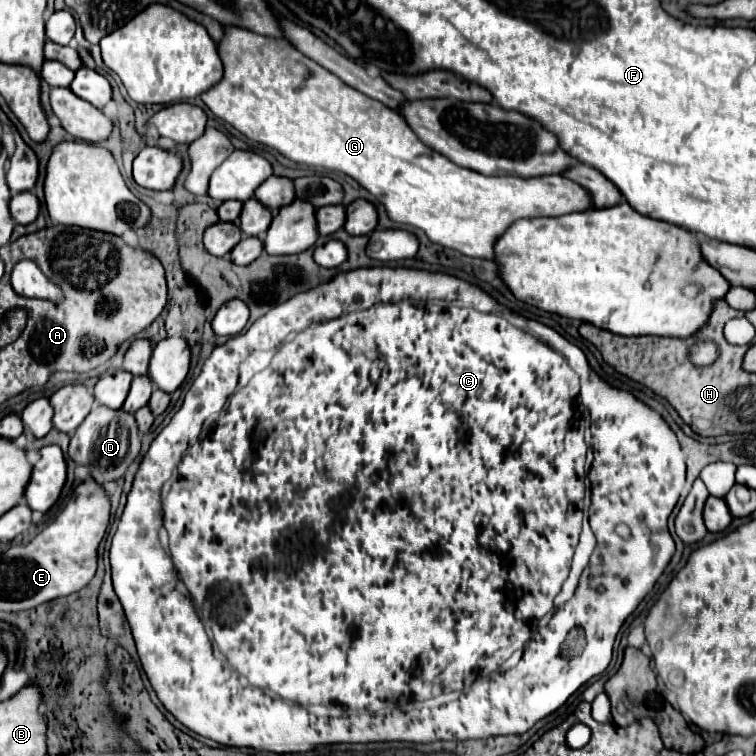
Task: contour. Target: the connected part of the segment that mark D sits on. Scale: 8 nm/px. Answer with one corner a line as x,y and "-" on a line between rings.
99,404
93,406
89,416
75,430
71,444
69,444
71,460
87,466
91,478
97,484
121,480
123,474
127,472
127,468
137,458
139,450
141,450
141,436
137,432
135,418
131,414
125,414
123,410
109,410
109,408
99,406

